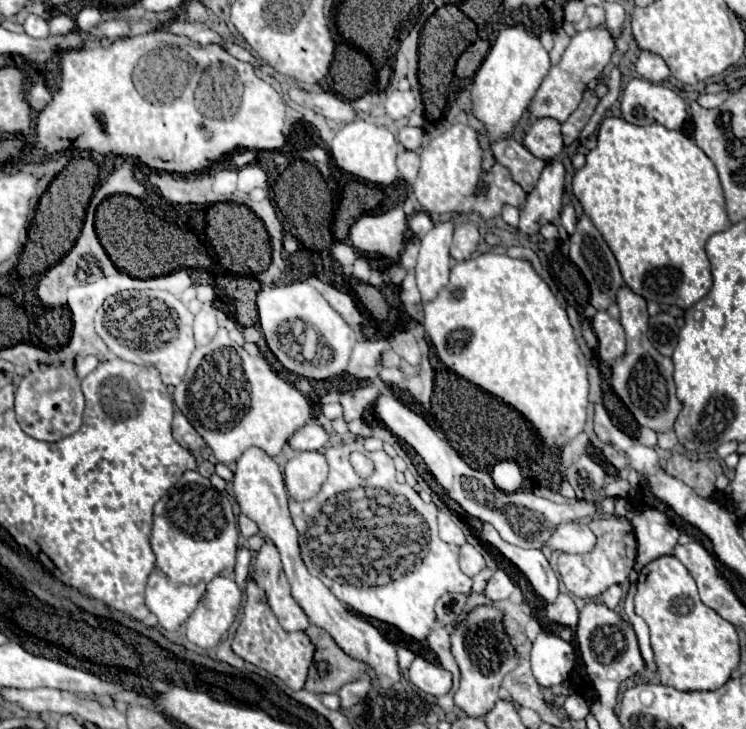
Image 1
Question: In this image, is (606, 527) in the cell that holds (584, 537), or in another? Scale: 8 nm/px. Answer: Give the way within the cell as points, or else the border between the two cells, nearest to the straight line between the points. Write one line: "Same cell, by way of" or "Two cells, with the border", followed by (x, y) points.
Two cells, with the border (558, 553), (587, 554), (596, 547), (597, 536), (588, 526), (588, 521)

